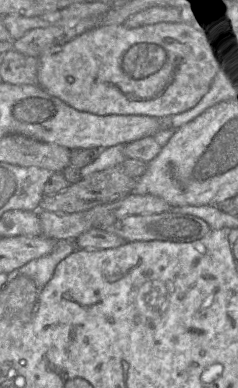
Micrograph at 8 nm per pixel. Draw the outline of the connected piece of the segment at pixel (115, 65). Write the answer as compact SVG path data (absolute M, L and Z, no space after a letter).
M189 21L137 28L98 25L46 50L38 59L38 85L79 111L162 118L193 108L209 91L219 49L209 34Z

